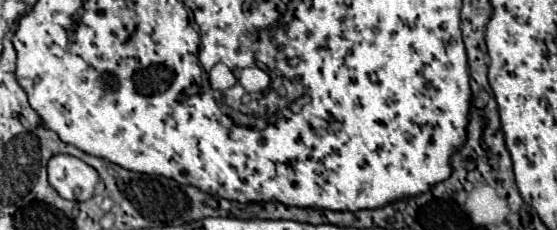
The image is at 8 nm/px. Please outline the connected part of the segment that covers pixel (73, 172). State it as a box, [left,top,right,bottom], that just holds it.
[48,154,100,202]

